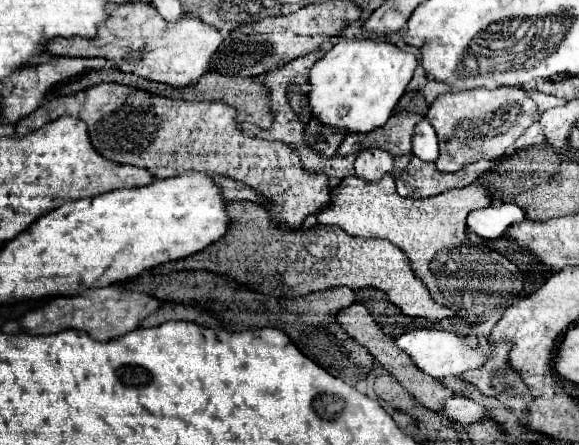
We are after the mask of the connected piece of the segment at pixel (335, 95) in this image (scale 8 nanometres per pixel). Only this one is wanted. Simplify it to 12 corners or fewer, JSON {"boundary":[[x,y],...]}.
{"boundary":[[339,40],[309,72],[313,118],[347,134],[385,126],[413,48]]}

